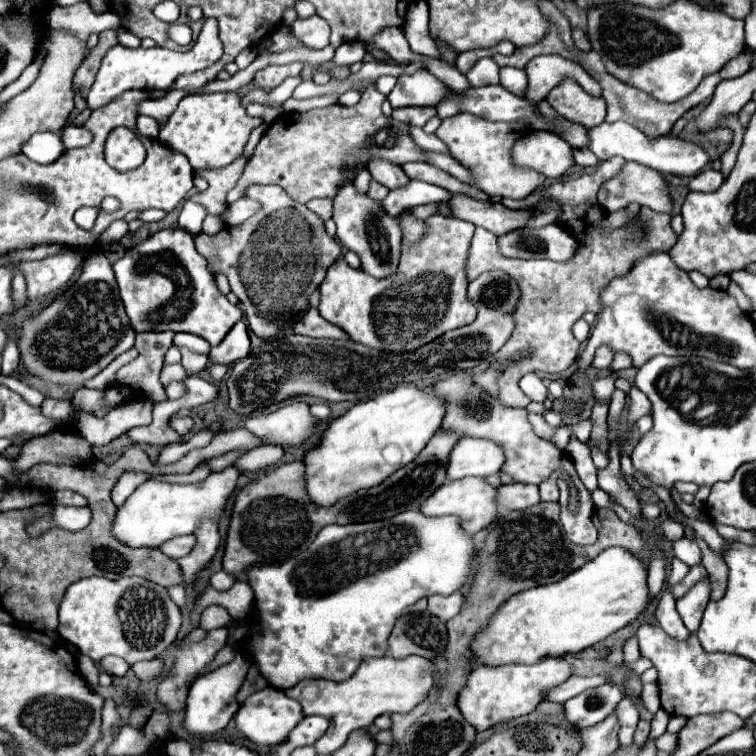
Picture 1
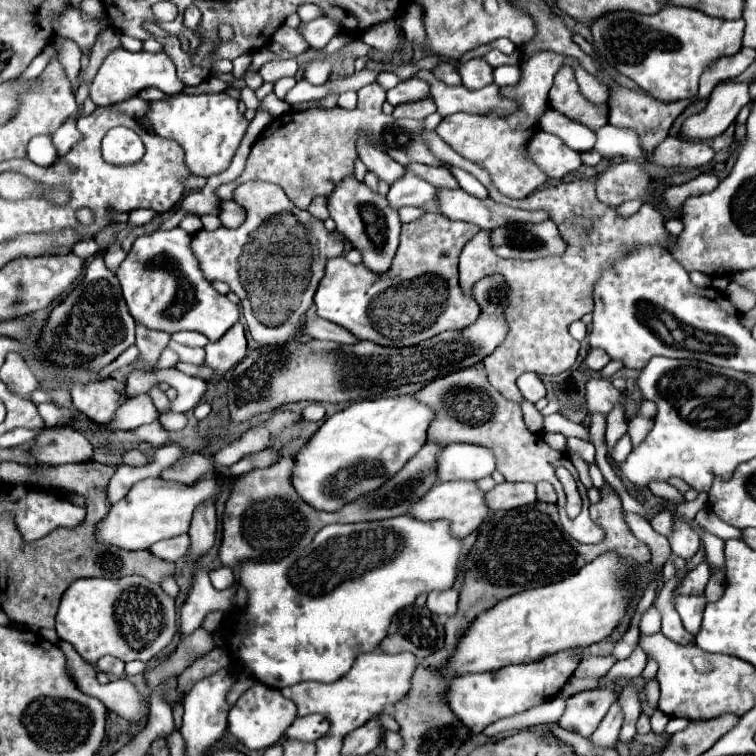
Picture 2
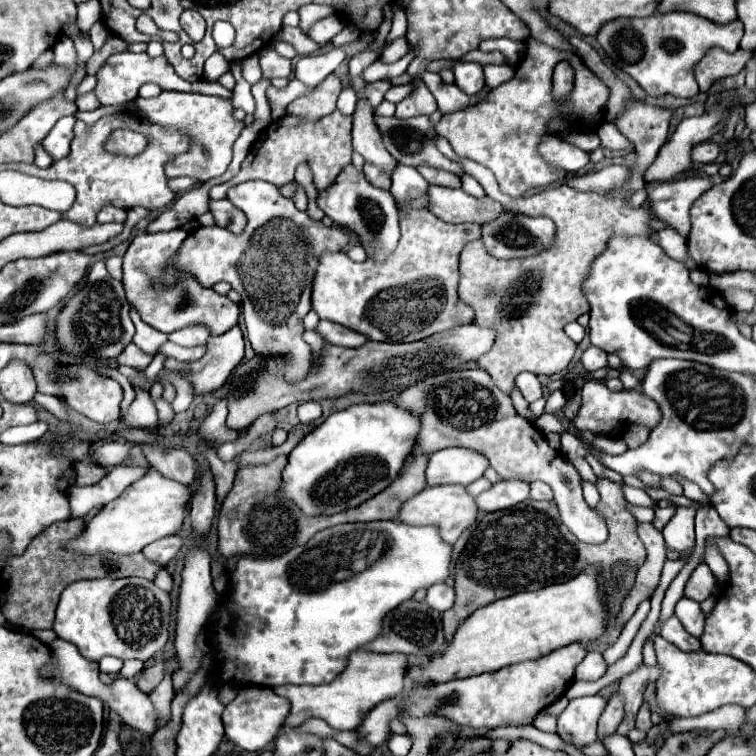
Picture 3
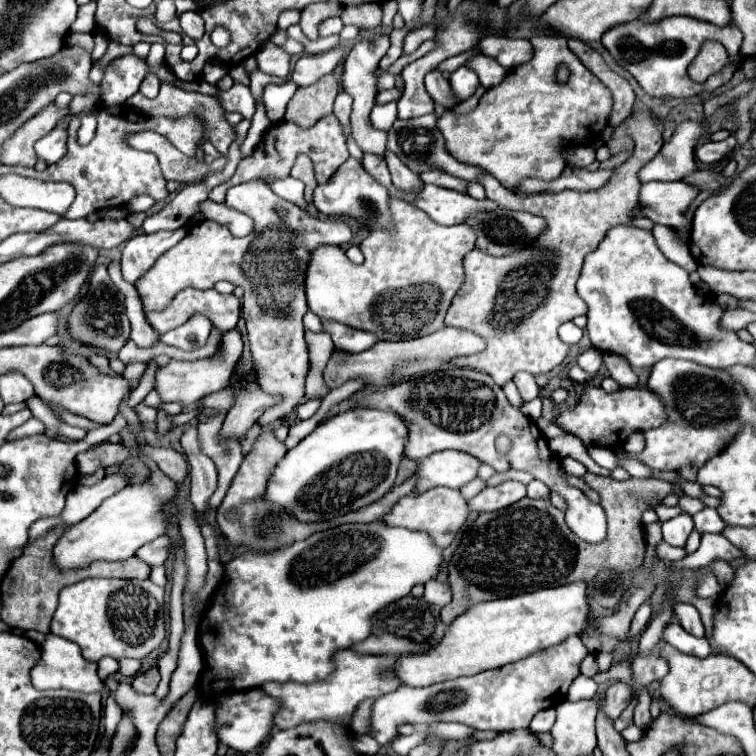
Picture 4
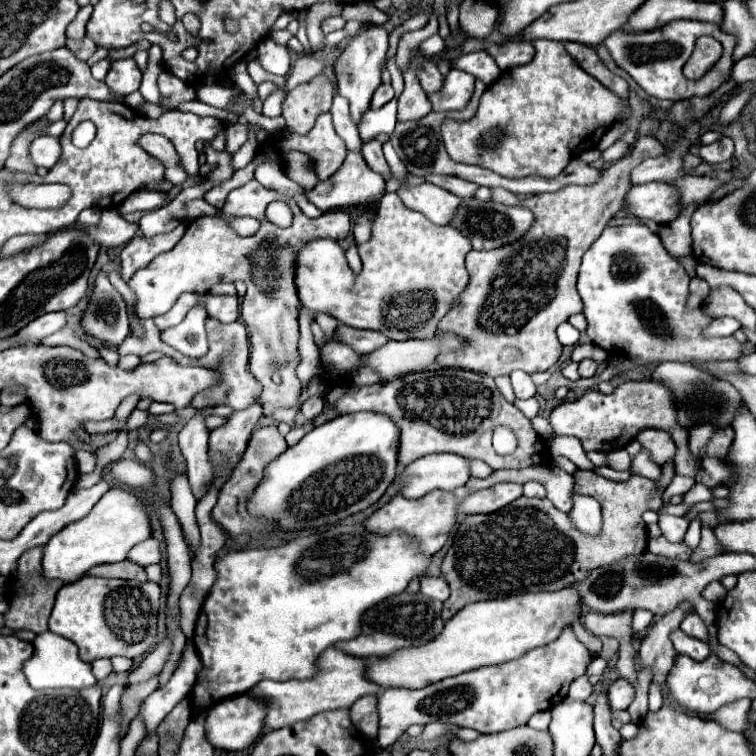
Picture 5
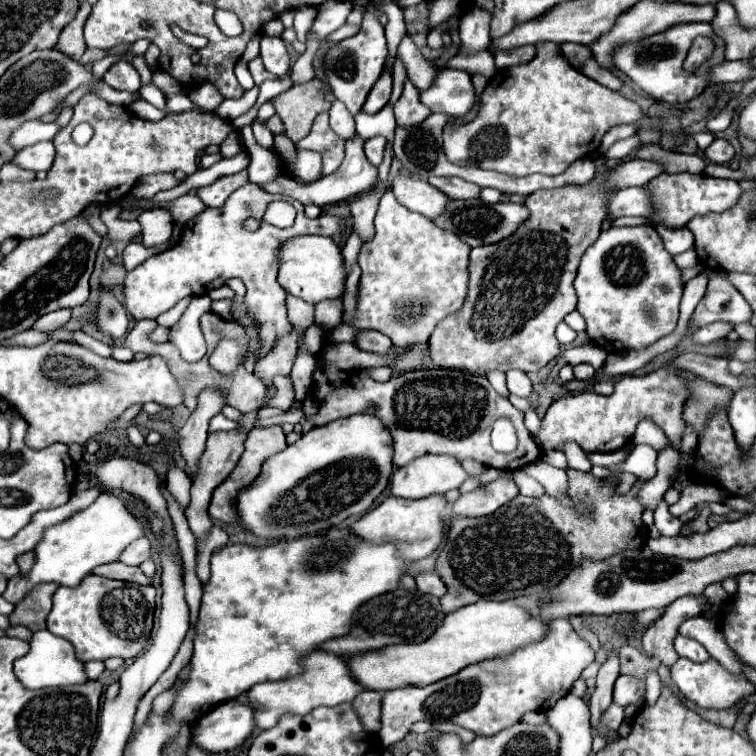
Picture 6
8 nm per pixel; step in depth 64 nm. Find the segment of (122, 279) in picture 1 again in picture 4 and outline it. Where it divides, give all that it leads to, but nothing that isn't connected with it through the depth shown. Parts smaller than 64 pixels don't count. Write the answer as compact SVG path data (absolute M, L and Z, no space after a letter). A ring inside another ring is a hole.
M184 228L174 232L154 232L154 234L138 234L126 242L126 248L121 256L121 272L124 280L136 284L152 266L154 262L176 246L186 236ZM184 288L174 296L174 302L170 302L164 310L160 312L146 312L146 320L152 328L156 328L160 334L166 334L178 326L182 326L190 316L202 314L206 316L214 328L220 332L228 332L236 328L236 322L240 318L240 300L234 294L218 294L216 290L196 290L196 288Z

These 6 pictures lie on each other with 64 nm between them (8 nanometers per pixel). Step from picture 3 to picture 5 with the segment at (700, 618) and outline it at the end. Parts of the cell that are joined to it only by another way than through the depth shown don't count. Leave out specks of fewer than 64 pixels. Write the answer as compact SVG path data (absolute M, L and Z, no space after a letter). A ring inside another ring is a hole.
M688 612L686 614L686 618L680 624L680 630L686 632L688 636L694 636L694 638L700 638L700 640L708 642L708 630L706 630L704 622L700 620L700 616L696 612Z

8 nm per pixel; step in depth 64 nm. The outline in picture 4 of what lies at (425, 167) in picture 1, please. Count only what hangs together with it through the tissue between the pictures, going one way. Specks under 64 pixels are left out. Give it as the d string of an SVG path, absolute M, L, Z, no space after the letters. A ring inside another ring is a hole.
M440 170L422 172L420 178L424 184L436 184L436 186L444 186L444 188L452 188L452 190L464 190L464 192L466 192L466 184L468 184L468 182L464 182L456 176L450 176L446 172L440 172Z

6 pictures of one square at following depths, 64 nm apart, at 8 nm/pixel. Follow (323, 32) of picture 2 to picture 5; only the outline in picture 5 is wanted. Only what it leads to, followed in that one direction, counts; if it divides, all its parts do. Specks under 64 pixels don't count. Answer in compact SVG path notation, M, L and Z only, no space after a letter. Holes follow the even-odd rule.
M330 16L330 18L326 18L324 22L322 22L322 32L324 34L330 34L330 32L334 32L334 30L340 30L340 28L344 28L344 18L342 16Z

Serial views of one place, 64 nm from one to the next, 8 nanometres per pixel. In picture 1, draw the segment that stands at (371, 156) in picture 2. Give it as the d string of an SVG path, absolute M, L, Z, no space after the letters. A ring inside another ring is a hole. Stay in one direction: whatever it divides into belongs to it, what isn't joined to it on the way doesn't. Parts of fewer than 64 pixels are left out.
M372 158L372 162L368 162L368 170L372 178L376 178L376 182L384 184L388 190L402 188L410 182L410 178L404 174L400 166L392 166L390 162L380 160L380 158Z

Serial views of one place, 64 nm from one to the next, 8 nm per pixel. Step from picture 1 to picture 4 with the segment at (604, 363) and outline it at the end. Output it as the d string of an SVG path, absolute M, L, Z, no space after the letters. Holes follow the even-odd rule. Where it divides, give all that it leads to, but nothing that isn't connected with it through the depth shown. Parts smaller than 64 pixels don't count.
M590 348L578 356L578 364L586 372L598 372L602 366L602 352L596 352Z

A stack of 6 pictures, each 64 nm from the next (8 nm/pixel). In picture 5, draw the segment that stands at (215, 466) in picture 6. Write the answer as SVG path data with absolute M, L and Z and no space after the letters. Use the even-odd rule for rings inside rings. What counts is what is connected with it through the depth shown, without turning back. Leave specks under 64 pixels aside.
M254 402L252 406L232 412L224 426L210 432L210 458L216 466L216 476L226 474L232 464L236 464L248 444L248 438L262 416L262 404Z

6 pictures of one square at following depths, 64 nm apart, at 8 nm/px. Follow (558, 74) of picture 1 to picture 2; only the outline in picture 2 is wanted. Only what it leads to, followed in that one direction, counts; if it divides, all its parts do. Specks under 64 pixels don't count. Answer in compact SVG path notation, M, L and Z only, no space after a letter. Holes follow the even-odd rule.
M540 52L534 54L528 62L524 62L522 66L522 78L516 86L506 86L502 88L504 96L516 98L520 104L520 110L508 118L496 118L494 114L490 116L476 116L476 114L452 114L446 116L438 128L436 134L452 146L454 152L458 152L462 158L478 164L480 168L484 168L490 174L492 186L502 192L508 198L524 198L528 194L532 194L534 190L542 188L548 182L548 176L538 168L532 166L532 162L528 162L528 158L524 158L524 146L528 144L528 138L532 138L532 134L536 134L538 130L538 120L544 114L544 110L548 108L548 92L552 88L554 82L554 74L562 68L562 66L570 66L574 68L576 74L576 82L580 86L580 92L596 104L606 102L608 98L608 88L604 84L600 84L592 74L588 74L580 62L576 62L574 58L568 56L558 56L556 52Z

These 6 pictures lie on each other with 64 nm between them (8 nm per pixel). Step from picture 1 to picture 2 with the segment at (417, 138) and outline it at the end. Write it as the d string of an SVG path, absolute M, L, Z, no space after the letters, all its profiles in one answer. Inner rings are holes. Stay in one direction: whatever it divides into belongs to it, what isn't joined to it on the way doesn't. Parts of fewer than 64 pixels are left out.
M424 132L422 136L424 136L424 142L428 144L428 148L430 148L440 160L444 160L444 162L448 162L448 164L454 164L454 166L458 166L458 168L474 174L474 176L488 188L490 198L504 198L500 192L496 192L496 188L492 188L490 178L488 178L488 172L484 172L484 170L480 170L480 166L476 166L476 164L460 158L436 132Z

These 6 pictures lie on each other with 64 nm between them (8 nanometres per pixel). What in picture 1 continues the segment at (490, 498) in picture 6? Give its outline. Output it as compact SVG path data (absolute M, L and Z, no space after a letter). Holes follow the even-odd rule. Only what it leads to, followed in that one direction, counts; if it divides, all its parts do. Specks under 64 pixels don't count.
M502 484L500 486L500 508L526 510L540 502L538 486L534 484Z

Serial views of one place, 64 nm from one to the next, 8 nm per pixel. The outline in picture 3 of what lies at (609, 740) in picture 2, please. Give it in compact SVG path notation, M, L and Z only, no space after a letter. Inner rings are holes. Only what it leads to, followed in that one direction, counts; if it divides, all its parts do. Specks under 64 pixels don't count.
M614 692L608 700L608 706L604 710L604 714L600 716L600 722L598 722L598 738L602 736L610 736L616 732L618 724L622 722L624 718L624 700L620 698L618 692Z

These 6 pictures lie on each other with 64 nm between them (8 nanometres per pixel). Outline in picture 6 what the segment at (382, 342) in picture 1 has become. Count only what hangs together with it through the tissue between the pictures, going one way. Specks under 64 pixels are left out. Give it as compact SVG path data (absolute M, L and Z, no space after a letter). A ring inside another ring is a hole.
M386 190L374 218L376 236L360 248L362 278L356 314L348 322L358 330L378 330L398 346L428 342L436 324L460 310L468 292L470 246L422 214L404 208ZM300 236L288 246L280 248L280 284L296 298L308 304L320 304L324 300L342 300L346 292L346 264L340 246L326 236Z

